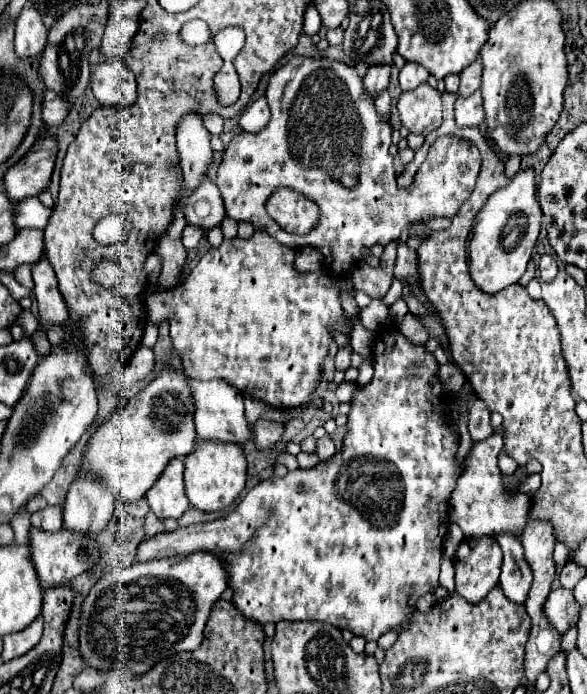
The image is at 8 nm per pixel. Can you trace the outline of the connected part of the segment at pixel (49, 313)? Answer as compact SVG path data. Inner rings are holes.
M47 256L33 264L33 282L35 298L39 302L39 328L45 324L65 324L69 318L69 306L57 288L57 276L49 268Z

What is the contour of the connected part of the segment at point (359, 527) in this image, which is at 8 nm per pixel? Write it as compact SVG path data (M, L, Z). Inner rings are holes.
M381 326L375 332L375 346L373 346L373 366L375 374L373 380L365 386L357 384L351 400L351 412L349 412L349 422L347 422L347 434L343 438L341 450L337 450L335 456L331 456L325 462L319 462L317 468L311 468L311 472L289 472L285 478L267 478L261 480L255 488L247 492L247 496L241 500L241 504L227 514L221 520L215 522L205 522L189 528L177 528L173 532L161 532L157 536L145 538L137 546L135 562L147 562L155 558L169 558L169 556L179 556L179 554L189 554L197 550L211 550L211 552L221 552L225 560L229 560L229 586L235 590L233 604L241 610L241 614L261 626L265 624L277 624L277 622L327 622L337 628L347 628L355 636L363 636L367 642L369 640L379 640L379 636L395 630L401 632L403 628L409 626L411 616L415 612L415 602L423 594L435 594L435 590L441 586L439 584L439 562L443 558L443 542L449 532L449 500L451 492L457 486L457 480L461 476L463 464L457 462L457 450L459 450L459 434L451 430L449 426L449 398L445 396L445 386L439 380L439 364L435 356L427 352L427 348L421 344L413 344L407 340L397 328L387 328ZM411 364L421 364L421 376L417 380L407 380L407 368Z

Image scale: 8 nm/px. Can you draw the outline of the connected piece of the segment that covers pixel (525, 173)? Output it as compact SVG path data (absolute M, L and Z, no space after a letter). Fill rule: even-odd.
M533 168L519 170L505 188L489 196L487 204L475 218L475 224L467 238L467 264L471 278L479 290L487 294L497 294L499 290L519 282L537 244L541 218L543 212L537 202Z

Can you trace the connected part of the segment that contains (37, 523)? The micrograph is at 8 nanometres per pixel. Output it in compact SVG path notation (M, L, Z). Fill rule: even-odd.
M59 506L43 508L35 514L31 514L31 526L43 530L43 532L57 532L63 528L63 516Z

